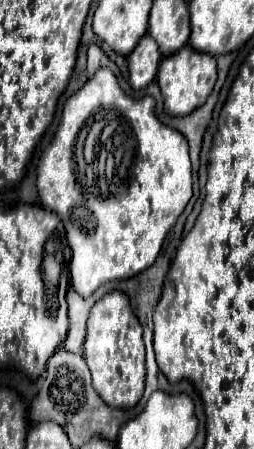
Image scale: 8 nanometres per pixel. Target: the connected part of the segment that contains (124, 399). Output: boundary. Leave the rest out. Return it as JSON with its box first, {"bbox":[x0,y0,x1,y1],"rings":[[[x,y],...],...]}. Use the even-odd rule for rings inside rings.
{"bbox":[83,290,145,408],"rings":[[[113,290],[105,294],[89,312],[87,338],[83,346],[83,356],[93,376],[93,386],[105,404],[113,408],[133,408],[145,388],[145,346],[143,330],[137,316],[131,310],[129,298]]]}

